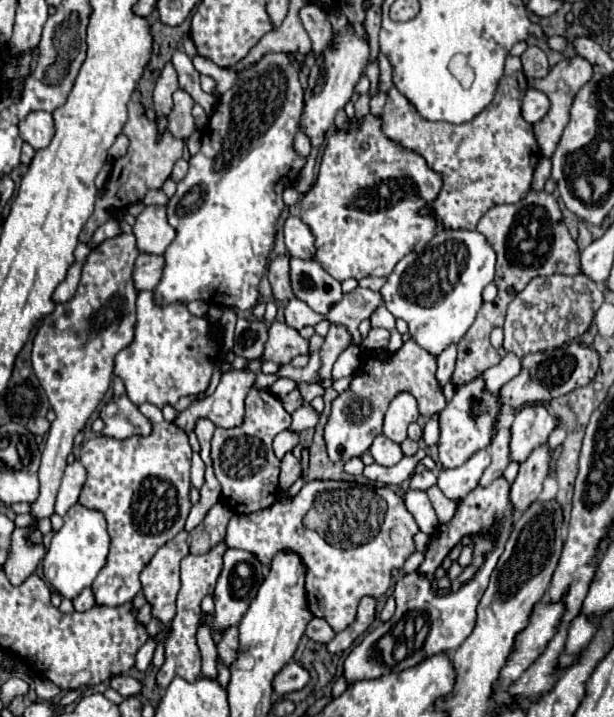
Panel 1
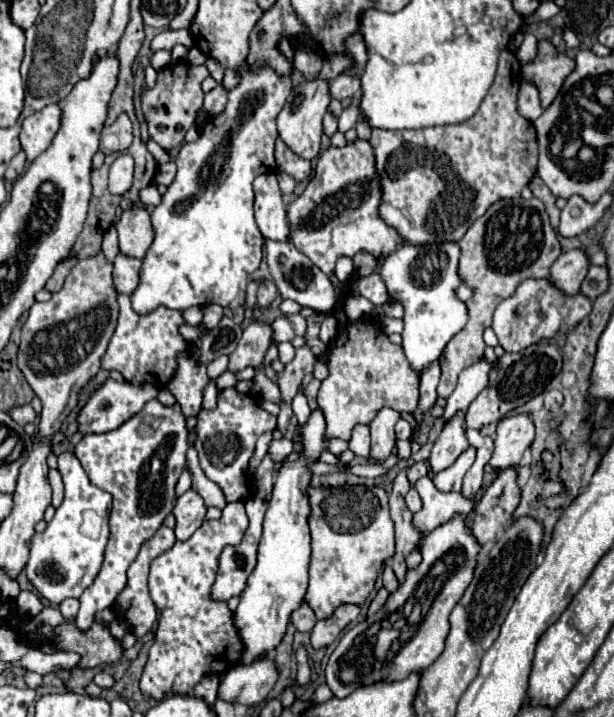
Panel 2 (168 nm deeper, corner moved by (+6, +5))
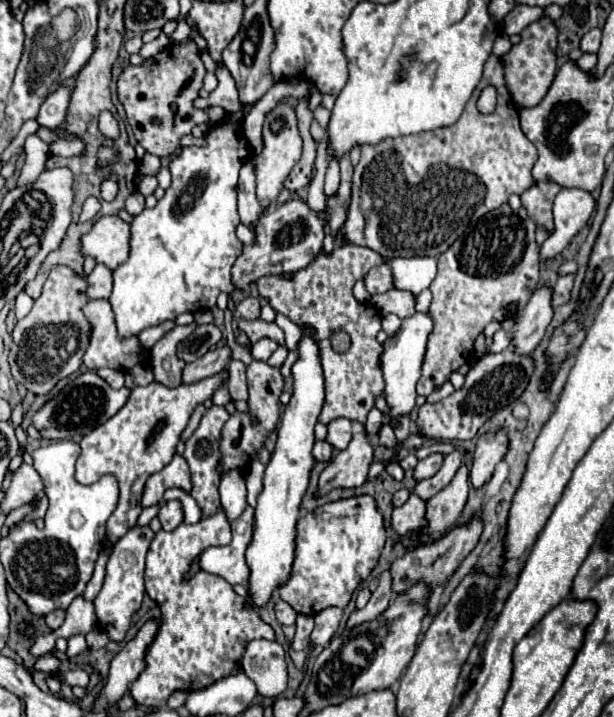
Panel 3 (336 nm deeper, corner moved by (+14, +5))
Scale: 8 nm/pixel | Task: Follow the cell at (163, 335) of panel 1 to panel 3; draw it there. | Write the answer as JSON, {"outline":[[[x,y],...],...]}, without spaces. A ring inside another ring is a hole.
{"outline":[[[92,300],[84,306],[84,314],[92,324],[92,338],[90,338],[90,346],[84,354],[84,366],[88,366],[90,370],[98,370],[98,368],[112,368],[112,370],[120,370],[120,372],[128,372],[132,370],[136,364],[142,364],[142,358],[150,360],[150,348],[142,346],[142,342],[138,340],[138,336],[120,336],[116,330],[116,318],[112,312],[112,306],[108,300]]]}

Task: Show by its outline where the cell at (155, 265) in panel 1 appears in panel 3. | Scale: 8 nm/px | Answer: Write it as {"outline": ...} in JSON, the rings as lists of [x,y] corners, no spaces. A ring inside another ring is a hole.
{"outline":[[[96,264],[92,274],[88,274],[88,296],[92,300],[108,298],[112,294],[112,268],[104,264]]]}

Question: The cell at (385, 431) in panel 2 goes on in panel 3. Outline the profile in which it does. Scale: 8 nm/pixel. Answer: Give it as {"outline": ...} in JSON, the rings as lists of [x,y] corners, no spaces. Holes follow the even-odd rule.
{"outline":[[[360,430],[346,450],[338,452],[328,468],[320,474],[318,492],[326,494],[332,488],[356,488],[368,478],[370,464],[374,460],[374,446],[366,430]]]}

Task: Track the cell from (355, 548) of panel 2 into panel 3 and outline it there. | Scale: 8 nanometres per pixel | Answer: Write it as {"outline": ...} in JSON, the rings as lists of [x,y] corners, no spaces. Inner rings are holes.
{"outline":[[[352,496],[318,506],[298,520],[296,560],[292,566],[292,578],[278,592],[298,614],[314,616],[324,608],[346,608],[356,586],[364,582],[372,568],[378,564],[380,550],[386,542],[386,530],[382,514],[378,514],[372,496]]]}

